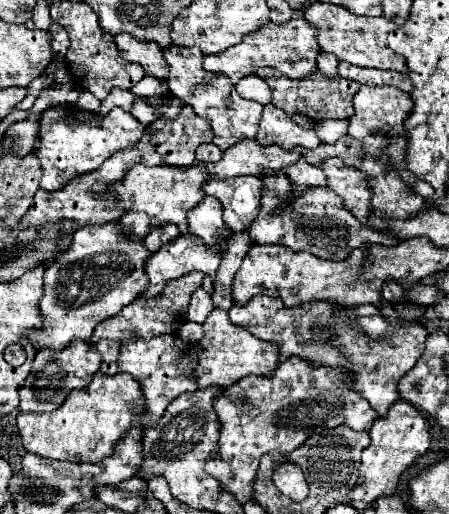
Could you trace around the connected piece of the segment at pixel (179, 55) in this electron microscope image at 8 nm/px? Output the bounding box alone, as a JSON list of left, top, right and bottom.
[164,45,262,151]

